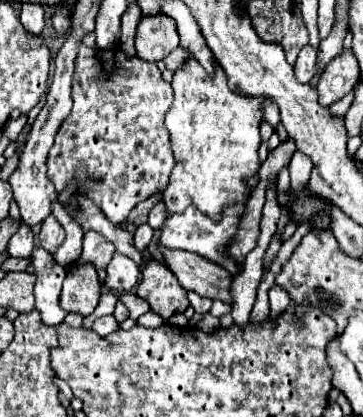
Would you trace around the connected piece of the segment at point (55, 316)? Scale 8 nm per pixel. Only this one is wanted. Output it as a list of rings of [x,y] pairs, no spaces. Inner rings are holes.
[[[37,247],[33,251],[33,267],[37,275],[35,309],[39,311],[43,325],[59,325],[67,315],[59,305],[61,283],[67,273],[63,267],[57,267],[51,259],[51,253],[43,247]]]

